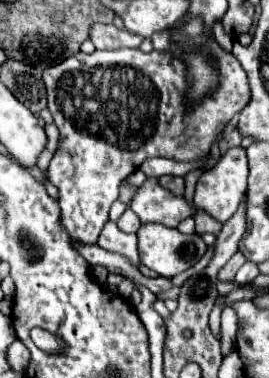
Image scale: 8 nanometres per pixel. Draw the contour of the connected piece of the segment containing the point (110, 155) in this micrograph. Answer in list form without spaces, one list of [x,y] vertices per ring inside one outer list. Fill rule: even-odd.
[[[190,21],[188,25],[182,27],[180,33],[176,31],[176,35],[174,35],[176,39],[180,39],[180,41],[184,41],[184,43],[192,43],[192,45],[204,43],[204,45],[208,45],[208,49],[212,49],[212,53],[214,53],[214,57],[216,57],[216,61],[218,61],[218,67],[220,67],[220,89],[218,89],[212,97],[208,97],[208,99],[204,99],[202,103],[198,103],[196,109],[194,109],[192,113],[186,113],[186,111],[184,111],[184,105],[182,105],[182,101],[184,101],[184,89],[186,89],[186,79],[184,79],[186,69],[184,69],[184,63],[182,63],[180,59],[172,57],[170,53],[158,53],[158,51],[142,53],[140,49],[114,49],[114,51],[94,51],[94,53],[86,55],[86,53],[80,51],[80,53],[68,57],[64,63],[54,65],[54,67],[50,67],[50,69],[44,71],[44,83],[46,83],[46,91],[48,91],[48,109],[50,109],[50,113],[52,113],[52,117],[54,117],[54,123],[56,123],[56,127],[58,127],[58,131],[60,131],[60,145],[58,145],[58,151],[54,153],[54,157],[52,157],[52,161],[50,161],[50,167],[48,167],[48,181],[54,183],[54,185],[58,187],[58,203],[60,203],[60,209],[62,209],[60,221],[62,221],[62,225],[66,227],[68,235],[70,235],[74,241],[78,241],[78,243],[82,243],[82,245],[94,245],[94,243],[98,241],[98,235],[100,235],[100,231],[102,231],[102,225],[108,223],[110,205],[119,197],[120,181],[126,179],[132,171],[136,171],[136,169],[140,167],[142,161],[146,161],[146,159],[150,159],[150,157],[164,157],[164,159],[174,159],[174,161],[198,161],[198,159],[204,159],[204,157],[210,153],[212,143],[220,143],[220,139],[224,137],[224,129],[226,129],[226,125],[230,123],[230,119],[232,119],[236,113],[240,113],[240,109],[248,103],[248,99],[250,99],[250,89],[248,89],[248,79],[246,79],[244,69],[240,67],[240,63],[236,61],[236,57],[234,57],[232,53],[226,53],[224,49],[220,49],[220,45],[218,45],[216,41],[202,41],[202,33],[204,33],[204,25],[202,25],[200,21]]]

